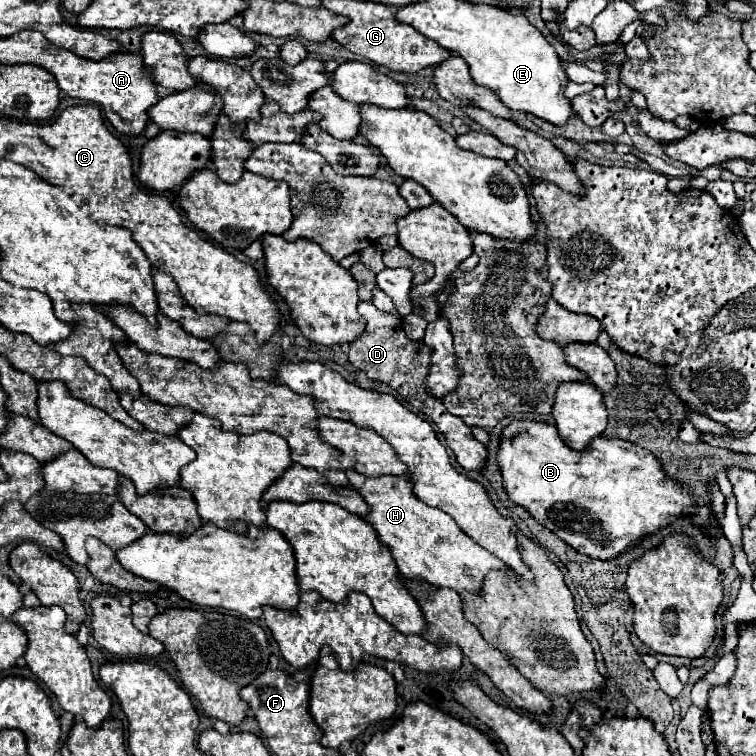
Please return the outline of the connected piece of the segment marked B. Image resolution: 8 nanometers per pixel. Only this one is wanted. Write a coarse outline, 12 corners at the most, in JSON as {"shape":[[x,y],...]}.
{"shape":[[553,424],[501,432],[509,500],[613,558],[697,508],[637,444],[583,452]]}

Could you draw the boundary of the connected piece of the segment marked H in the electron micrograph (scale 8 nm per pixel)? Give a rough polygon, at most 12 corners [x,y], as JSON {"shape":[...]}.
{"shape":[[407,476],[349,484],[405,578],[481,594],[513,572]]}

